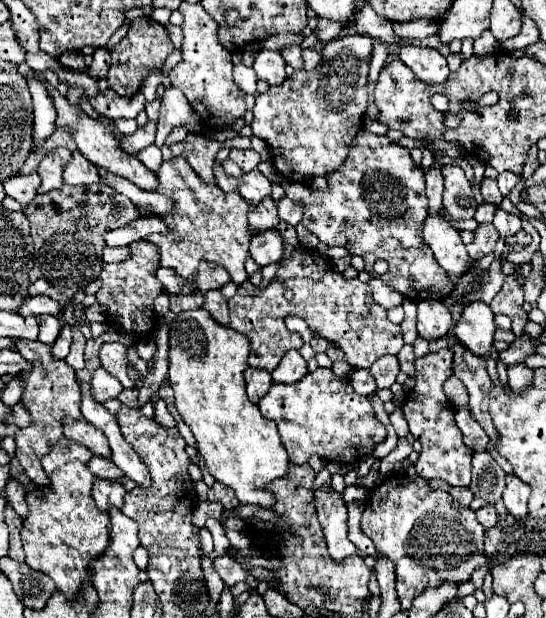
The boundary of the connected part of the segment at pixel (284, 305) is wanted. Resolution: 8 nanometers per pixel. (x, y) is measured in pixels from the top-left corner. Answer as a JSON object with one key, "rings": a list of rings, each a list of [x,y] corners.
{"rings":[[[300,247],[290,261],[280,261],[276,277],[278,281],[270,283],[258,297],[234,295],[228,301],[230,327],[250,339],[250,367],[272,371],[286,351],[300,349],[303,345],[298,333],[286,329],[284,319],[288,315],[302,317],[316,335],[338,345],[354,369],[368,369],[378,357],[396,355],[404,347],[400,325],[386,317],[386,309],[374,301],[370,285],[358,279],[346,281],[342,273],[334,271],[314,249]]]}

